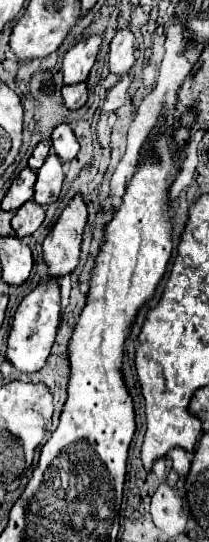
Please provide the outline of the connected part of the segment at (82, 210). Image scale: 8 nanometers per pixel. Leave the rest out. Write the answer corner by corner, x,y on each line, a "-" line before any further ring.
73,197
71,203
59,215
55,227
43,241
43,261
47,265
47,279
61,279
69,275
81,259
81,235
87,225
87,205
81,197

